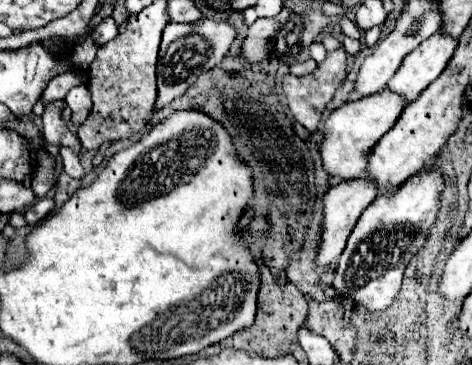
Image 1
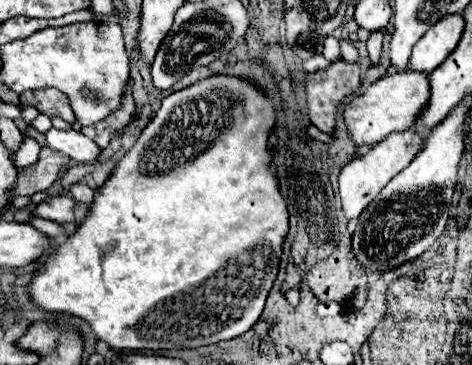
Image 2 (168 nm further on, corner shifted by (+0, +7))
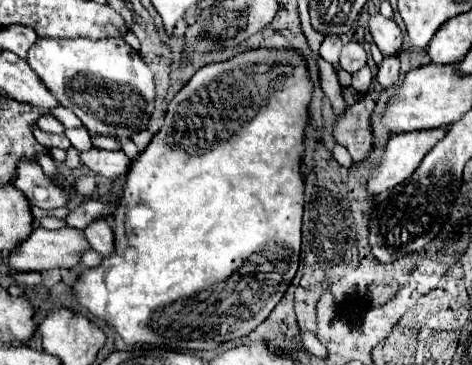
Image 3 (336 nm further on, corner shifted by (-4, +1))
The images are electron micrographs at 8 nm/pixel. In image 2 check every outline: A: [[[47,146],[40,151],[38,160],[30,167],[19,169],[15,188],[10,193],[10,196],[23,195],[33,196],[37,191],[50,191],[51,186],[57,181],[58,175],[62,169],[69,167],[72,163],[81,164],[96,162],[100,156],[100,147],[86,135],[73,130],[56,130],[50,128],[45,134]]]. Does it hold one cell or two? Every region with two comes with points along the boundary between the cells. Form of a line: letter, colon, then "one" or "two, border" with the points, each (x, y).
A: two, border (47, 146), (66, 155), (72, 162)

